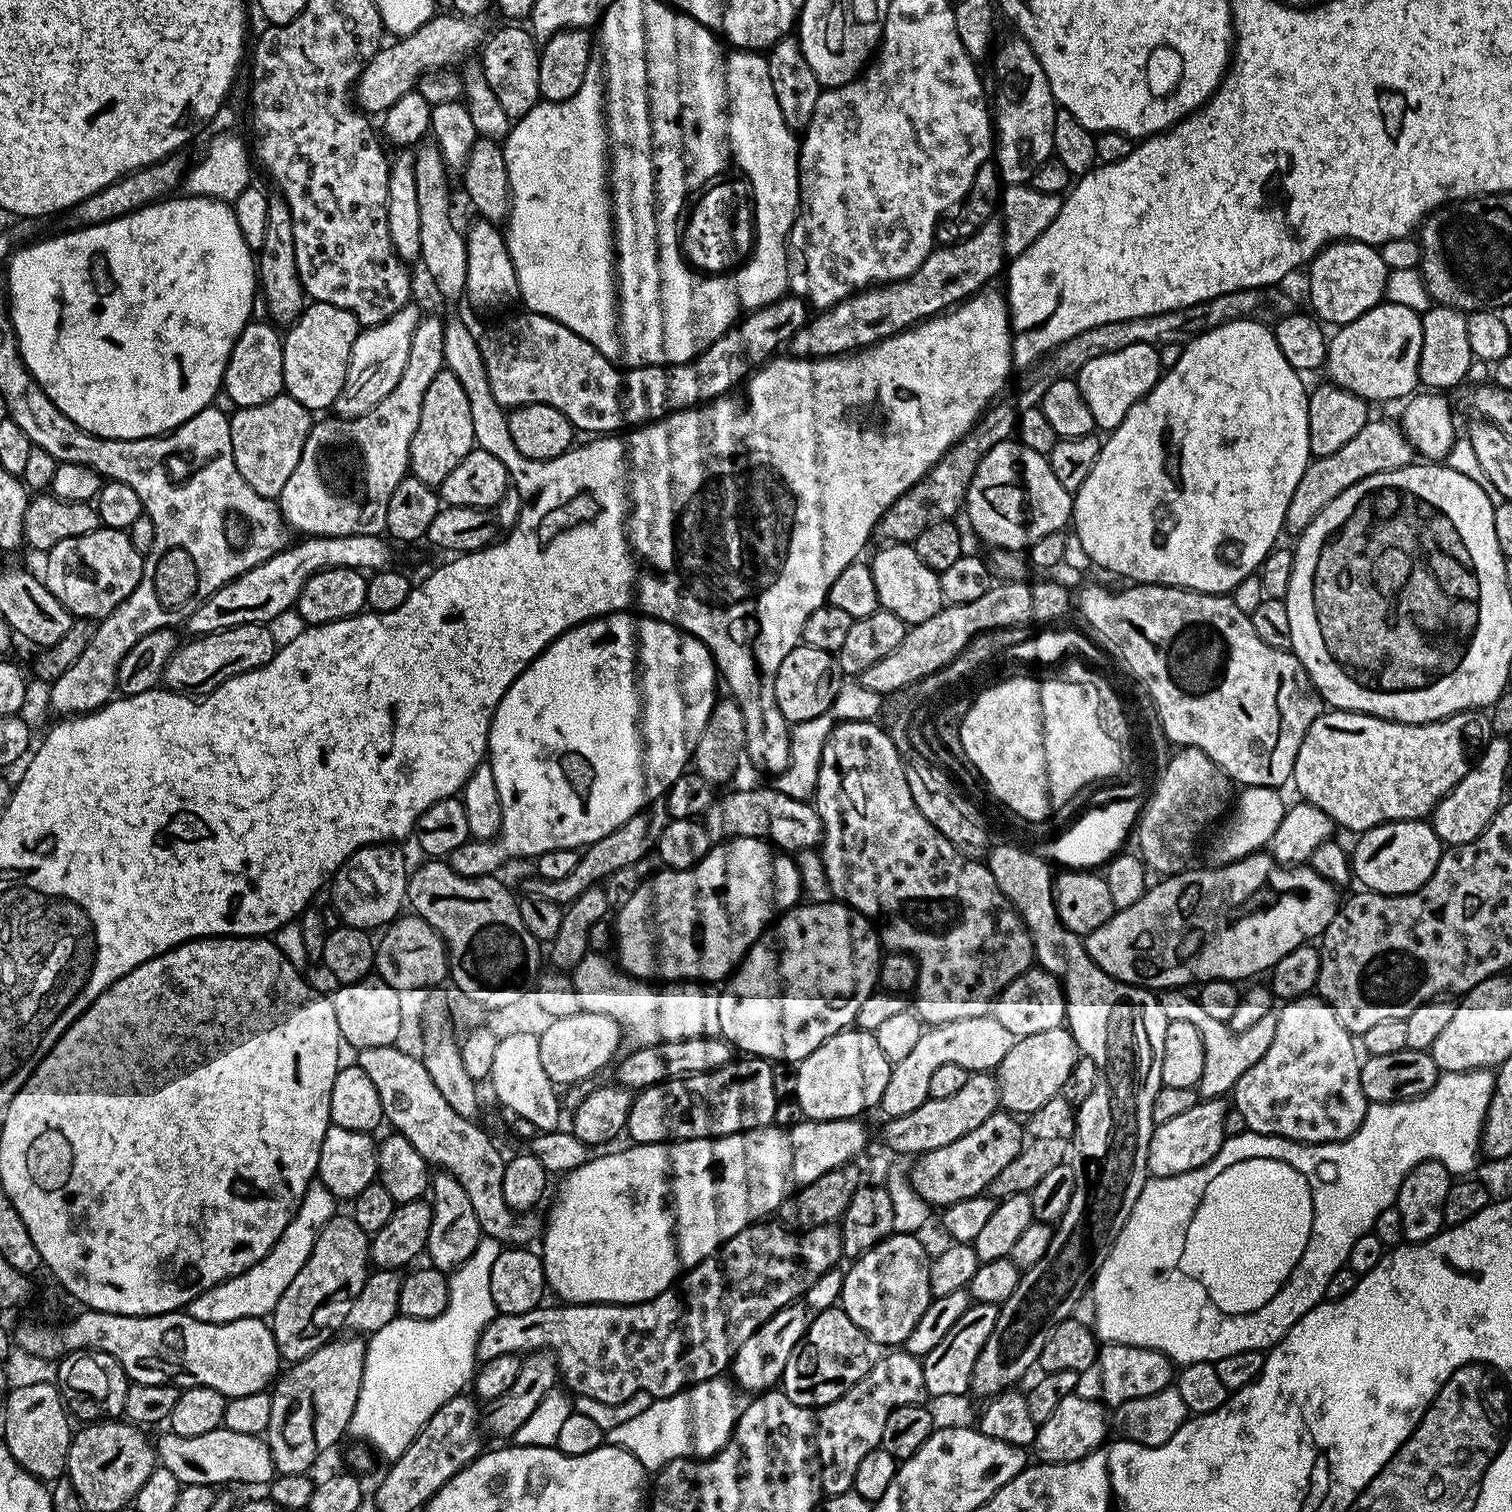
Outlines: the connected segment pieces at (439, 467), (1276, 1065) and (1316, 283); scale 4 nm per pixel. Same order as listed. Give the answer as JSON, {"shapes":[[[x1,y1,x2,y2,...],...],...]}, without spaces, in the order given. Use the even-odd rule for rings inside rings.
{"shapes":[[[447,370,439,372,434,382,430,382,430,387,426,389,426,398,422,398,418,430,414,430,414,438,408,447,408,466,411,475,422,478,422,482,438,486,446,478,446,474,450,474,450,470,454,470,454,466,458,466,458,462,462,462,462,458,466,458,466,454,470,454,475,447,474,418,470,418,470,398,466,398,462,382,458,382,458,378,454,378,452,372]],[[1316,994,1299,996,1297,1000,1281,1003,1276,1017,1278,1018,1278,1030,1274,1030,1274,1042,1270,1046,1270,1050,1266,1050,1266,1054,1262,1054,1262,1058,1258,1058,1258,1062,1254,1062,1254,1066,1250,1066,1250,1070,1246,1070,1246,1074,1242,1074,1242,1078,1238,1078,1234,1089,1234,1097,1236,1096,1234,1108,1242,1112,1247,1131,1257,1132,1263,1136,1280,1136,1284,1140,1297,1140,1300,1144,1333,1144,1339,1140,1350,1139,1362,1126,1370,1103,1366,1094,1362,1094,1362,1082,1360,1081,1362,1056,1358,1051,1357,1041,1356,1044,1352,1041,1355,1040,1353,1033,1348,1032,1346,1026,1342,1026,1338,1014,1334,1014,1334,1010,1329,1004]],[[1337,240,1325,246,1307,265,1308,300,1313,308,1311,311,1325,325,1349,324,1354,322,1354,318,1362,318,1366,310,1382,303,1390,264,1384,261,1380,252,1383,251,1379,247,1357,240]]]}

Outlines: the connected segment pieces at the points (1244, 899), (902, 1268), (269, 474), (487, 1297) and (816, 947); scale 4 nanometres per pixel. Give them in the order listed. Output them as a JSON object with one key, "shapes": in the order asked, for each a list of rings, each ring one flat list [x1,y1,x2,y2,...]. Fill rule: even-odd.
{"shapes":[[[1264,850,1254,852,1246,858,1235,860,1229,864,1211,866,1212,868,1196,867,1189,867,1187,870,1179,872,1176,876,1160,878,1156,885,1149,887,1145,891,1142,898,1138,898,1138,902,1134,902,1134,906,1126,906,1113,912,1112,917,1105,924,1098,926,1098,930,1089,932,1087,936,1083,937,1085,950,1092,961,1107,976,1113,976,1115,980,1120,980,1123,984,1135,984,1149,990,1180,990,1185,987,1183,984,1194,983,1193,985,1195,985,1197,982,1205,980,1241,982,1240,980,1248,980,1251,976,1258,975,1259,972,1268,974,1271,973,1272,967,1279,960,1286,958,1286,954,1290,954,1290,950,1298,950,1298,946,1315,941,1315,936,1316,939,1323,937,1324,931,1330,926,1330,922,1334,922,1336,909,1342,903,1341,897,1336,897,1336,892,1338,892,1337,885,1330,883,1326,878,1322,878,1322,874,1315,872,1311,866,1285,866,1279,864,1271,854]],[[897,1235,887,1236,878,1246,874,1246,866,1254,855,1257,852,1264,844,1272,844,1285,840,1291,839,1307,869,1338,881,1346,900,1346,918,1326,918,1318,926,1314,926,1306,934,1299,930,1290,930,1252,924,1249,919,1235]],[[281,394,270,398,270,402,262,402,258,406,236,408,230,416,230,446,234,450,234,466,242,478,246,478,246,486,267,500,276,500,282,494,282,486,290,482,290,474,294,474,294,466,298,466,298,458,302,458,302,446,306,446,306,438,314,423,313,413,302,402,294,397]],[[481,1235,478,1242,478,1250,474,1250,472,1257,461,1268,457,1268,455,1272,448,1276,448,1305,442,1314,438,1314,432,1320,412,1320,408,1316,400,1316,395,1320,391,1320,386,1326,382,1326,382,1330,371,1333,370,1339,367,1341,364,1350,364,1369,362,1370,362,1386,358,1390,358,1402,354,1406,354,1414,348,1423,347,1435,355,1438,357,1441,363,1442,367,1447,371,1448,377,1457,385,1456,385,1461,391,1462,398,1459,402,1454,406,1454,406,1446,410,1446,410,1442,414,1442,414,1438,422,1430,422,1426,426,1426,428,1419,442,1407,446,1402,450,1402,455,1396,461,1395,463,1386,466,1384,466,1376,464,1380,464,1359,470,1356,475,1349,478,1338,482,1334,482,1330,493,1318,498,1315,494,1306,494,1298,490,1294,490,1266,494,1262,494,1258,498,1258,498,1254,502,1250,500,1241]],[[811,902,797,903,796,907,787,909,783,914,775,917,774,923,765,928,764,935,752,943,752,949,747,952,744,959,736,965,735,972,727,977,724,989,718,992,718,1026,720,1035,732,1043,733,1049,742,1051,752,1058,759,1058,769,1062,799,1062,805,1060,822,1042,826,1042,834,1034,845,1031,855,1021,858,1014,858,1006,866,1002,866,998,872,995,878,984,880,974,880,961,882,959,882,945,879,935,871,920,867,920,861,912,855,912,843,902,829,902,826,904,814,904]]]}

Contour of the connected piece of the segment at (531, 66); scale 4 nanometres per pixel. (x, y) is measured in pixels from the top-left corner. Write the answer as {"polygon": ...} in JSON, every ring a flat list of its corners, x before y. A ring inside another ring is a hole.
{"polygon":[[508,27,512,28,500,28,493,36,491,33,483,41,482,63,490,90,498,94,498,102,502,102,502,110,506,110,506,114,515,122,521,116,529,115,536,105,541,103,542,97,538,90,540,48,527,27]]}

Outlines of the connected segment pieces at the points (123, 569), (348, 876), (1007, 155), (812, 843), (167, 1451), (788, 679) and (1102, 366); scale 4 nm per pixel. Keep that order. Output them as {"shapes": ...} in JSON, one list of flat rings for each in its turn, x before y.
{"shapes":[[[95,528,90,534,66,538,46,554,42,579,73,617,99,622,120,605,138,586,144,573,144,556,134,550,127,531,119,528]],[[391,843,367,844,359,848,336,871,331,881,332,898,330,904,339,912,340,919,345,925,365,930,383,929,401,915,408,894,408,877,410,864,404,861,399,847]],[[1023,38,1008,40,991,53,990,112,994,117,994,163,1005,185,1028,184,1042,166,1053,159,1054,118,1058,107,1050,82]],[[775,786,768,788,740,788,737,792,728,792,713,800,712,805,702,817,702,823,711,834,713,841,723,842,732,840,736,836,742,838,758,838,771,842,777,849,788,854,799,854,815,849,824,839,824,827,822,818,816,812,815,803,798,798,790,798,782,794]],[[218,1427,210,1430,209,1433,195,1435,194,1437,182,1437,171,1430,164,1430,160,1437,155,1437,154,1447,158,1457,159,1467,170,1470,174,1478,178,1478,181,1485,185,1484,232,1484,237,1480,240,1484,261,1484,267,1485,273,1479,274,1469,272,1466,272,1455,267,1443,259,1436,250,1434,238,1434,226,1427]],[[797,644,786,658,782,658,782,666,778,666,774,678,774,698,778,702,778,710,792,724,806,722,806,718,818,718,834,702,842,687,840,661,833,653,818,649,817,646]],[[1139,344,1090,358,1074,379,1078,390,1082,390,1082,398,1086,398,1086,406,1090,406,1090,414,1094,414,1097,429,1110,433,1126,418,1130,408,1159,382,1161,375,1159,348]]]}

